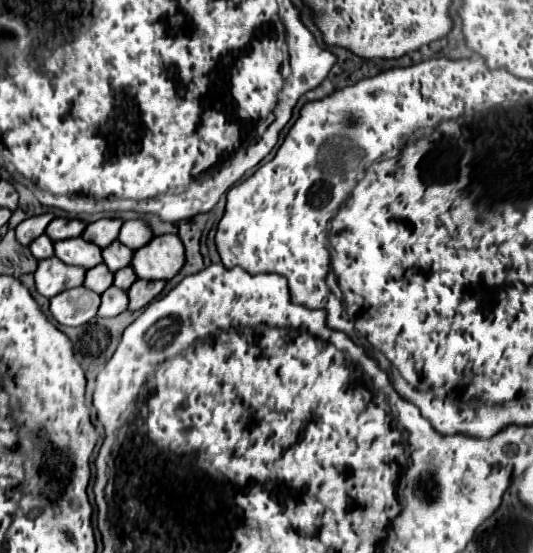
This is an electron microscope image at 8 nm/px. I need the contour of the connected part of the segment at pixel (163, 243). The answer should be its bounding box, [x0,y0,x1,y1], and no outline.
[132,236,184,280]

